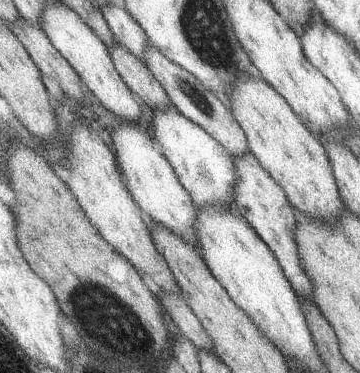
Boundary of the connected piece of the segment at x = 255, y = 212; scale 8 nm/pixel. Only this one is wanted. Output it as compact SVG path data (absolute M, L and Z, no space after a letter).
M251 153L233 158L235 177L238 184L234 189L234 205L238 213L267 244L277 258L287 281L303 300L312 301L312 283L299 259L294 231L297 213L286 198L284 189L263 169Z

